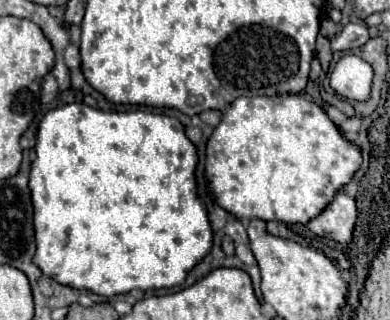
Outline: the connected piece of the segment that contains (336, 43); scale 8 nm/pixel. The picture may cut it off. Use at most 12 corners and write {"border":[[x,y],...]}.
{"border":[[347,23],[331,41],[333,51],[353,51],[369,41],[367,25]]}

